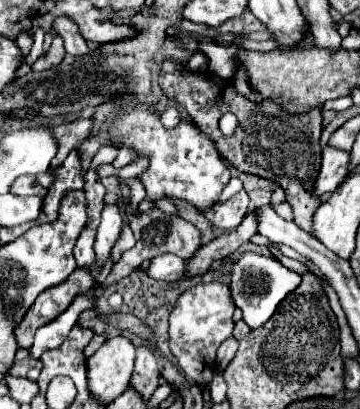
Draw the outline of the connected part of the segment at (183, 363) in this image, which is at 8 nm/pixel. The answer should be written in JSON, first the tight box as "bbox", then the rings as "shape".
{"bbox":[169,282,233,390],"shape":[[[209,282],[197,284],[185,290],[171,312],[169,320],[169,336],[171,336],[171,352],[177,358],[179,370],[207,390],[213,374],[215,374],[215,352],[233,332],[233,296],[229,294],[227,284]]]}

